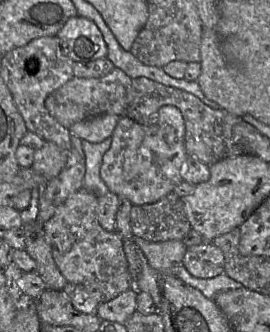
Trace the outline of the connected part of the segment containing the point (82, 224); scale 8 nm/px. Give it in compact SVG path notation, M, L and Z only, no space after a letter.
M82 188L70 195L43 226L46 242L50 245L54 261L70 283L82 286L99 304L108 302L119 294L135 288L123 249L123 239L117 231L104 230L97 219L98 197Z

